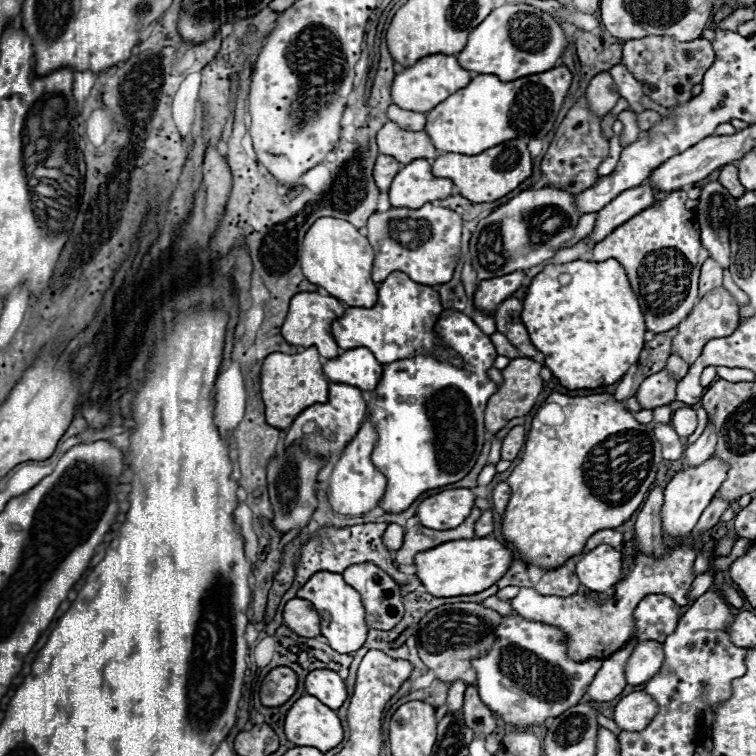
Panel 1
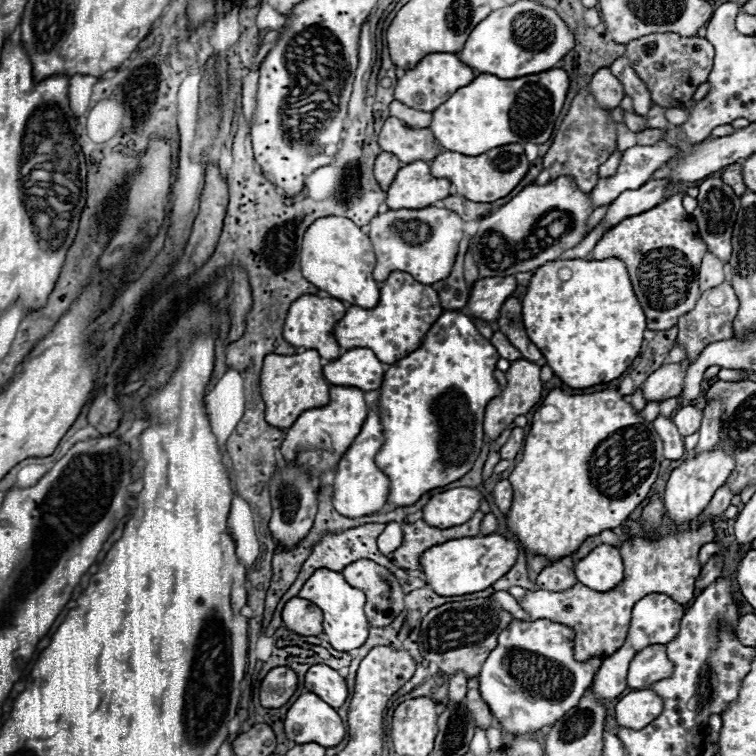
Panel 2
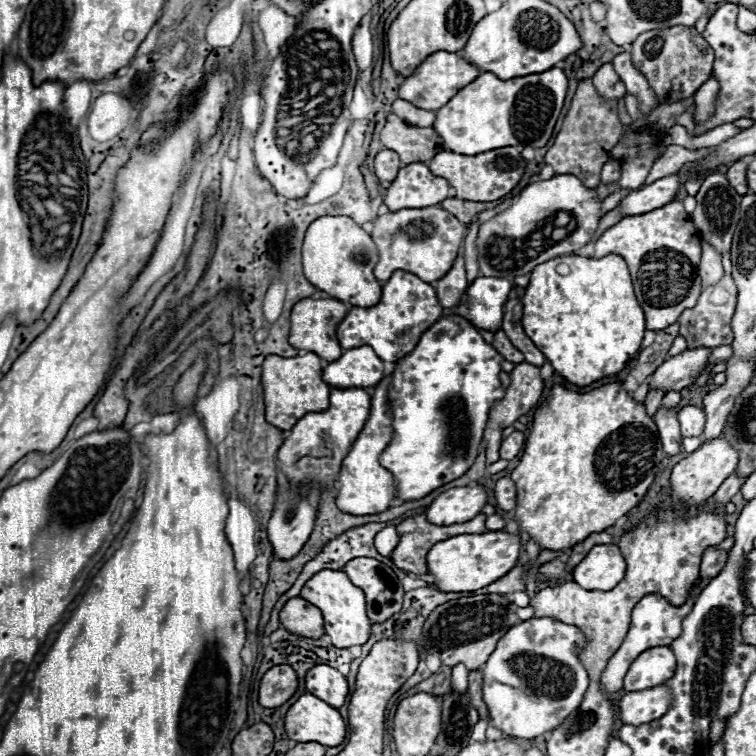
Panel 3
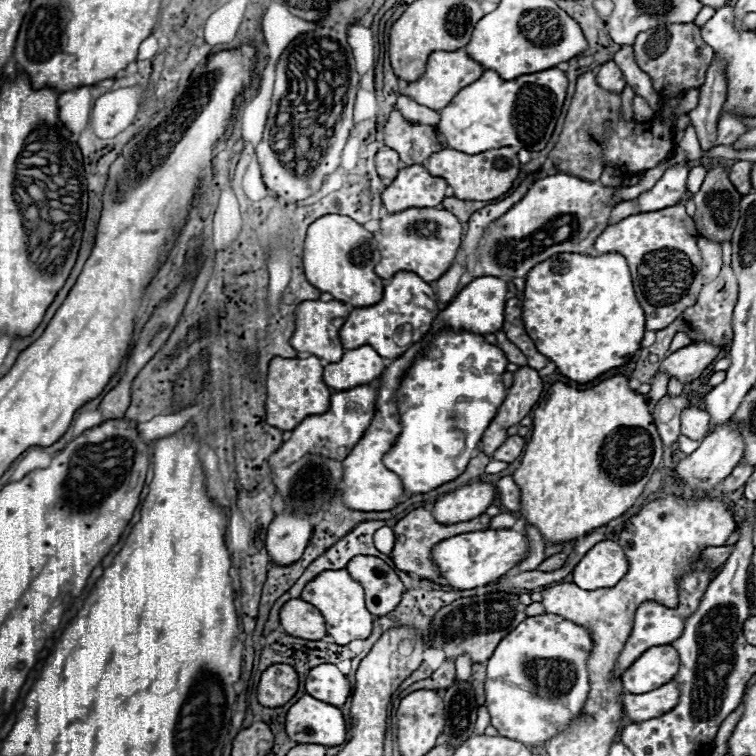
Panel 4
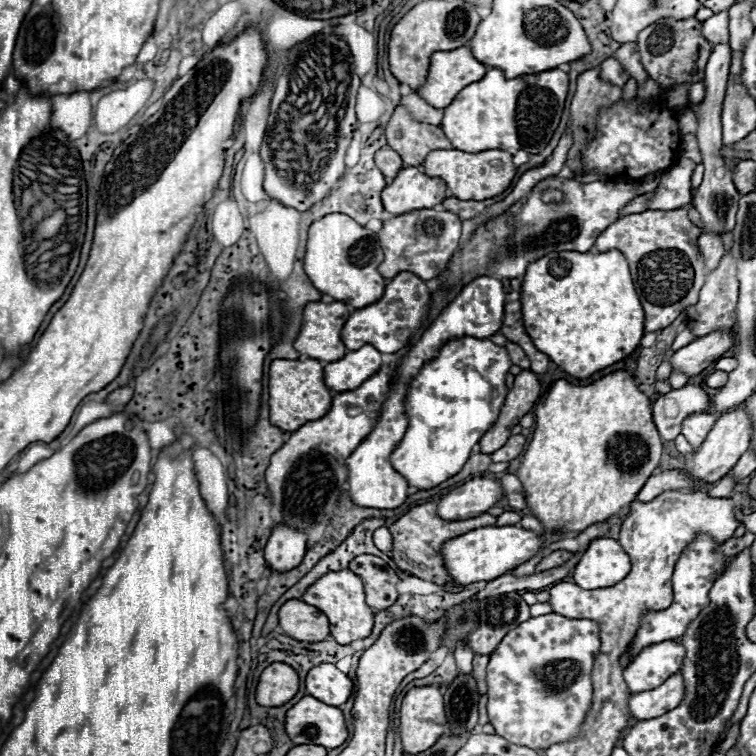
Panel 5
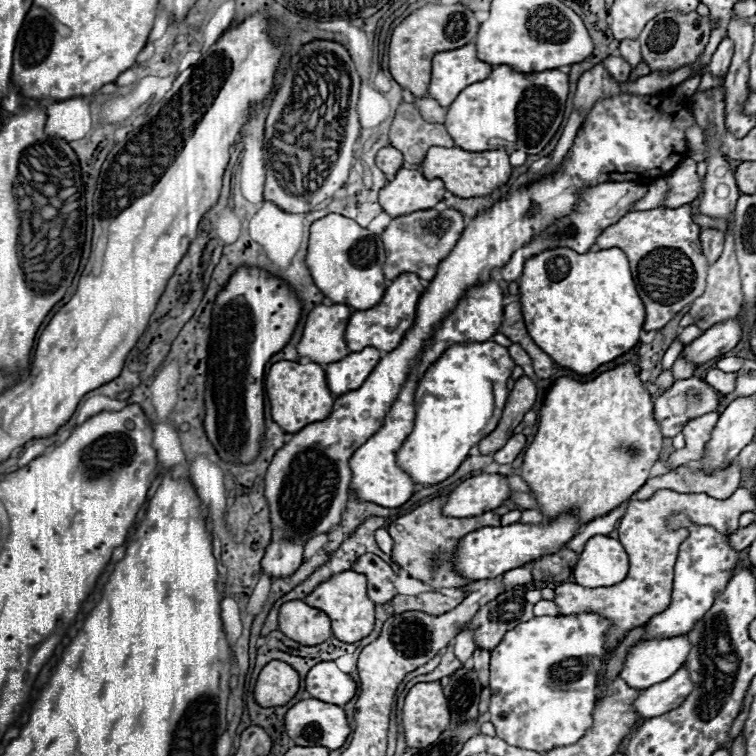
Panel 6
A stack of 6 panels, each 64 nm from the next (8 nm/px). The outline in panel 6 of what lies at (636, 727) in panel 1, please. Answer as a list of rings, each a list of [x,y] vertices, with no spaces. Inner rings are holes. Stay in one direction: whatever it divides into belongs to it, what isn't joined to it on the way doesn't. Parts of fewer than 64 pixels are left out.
[[[680,668],[668,680],[642,690],[632,706],[642,718],[654,718],[678,708],[684,702],[686,694],[690,694],[690,690],[692,682],[686,674],[686,668]]]

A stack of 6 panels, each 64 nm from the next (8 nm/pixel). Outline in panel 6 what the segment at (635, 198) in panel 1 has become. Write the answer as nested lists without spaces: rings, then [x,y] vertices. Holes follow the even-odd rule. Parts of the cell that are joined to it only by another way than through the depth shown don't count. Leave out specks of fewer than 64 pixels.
[[[684,158],[668,176],[668,194],[662,202],[664,208],[678,208],[690,204],[698,198],[702,190],[702,180],[696,176],[696,162],[692,158]]]

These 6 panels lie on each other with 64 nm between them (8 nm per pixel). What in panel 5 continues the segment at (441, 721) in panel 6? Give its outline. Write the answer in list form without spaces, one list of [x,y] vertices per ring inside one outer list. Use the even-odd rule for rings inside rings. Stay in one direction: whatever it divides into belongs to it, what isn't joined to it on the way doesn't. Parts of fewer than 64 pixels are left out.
[[[438,686],[412,688],[400,706],[400,738],[404,754],[428,750],[444,732],[446,712]]]

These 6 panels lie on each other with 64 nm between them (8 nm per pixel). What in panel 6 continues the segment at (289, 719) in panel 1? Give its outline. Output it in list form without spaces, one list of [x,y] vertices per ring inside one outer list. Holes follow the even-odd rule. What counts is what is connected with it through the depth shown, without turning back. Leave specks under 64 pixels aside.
[[[306,698],[286,712],[286,732],[298,746],[326,746],[328,750],[336,750],[346,742],[350,726],[340,706],[326,704],[316,698]]]

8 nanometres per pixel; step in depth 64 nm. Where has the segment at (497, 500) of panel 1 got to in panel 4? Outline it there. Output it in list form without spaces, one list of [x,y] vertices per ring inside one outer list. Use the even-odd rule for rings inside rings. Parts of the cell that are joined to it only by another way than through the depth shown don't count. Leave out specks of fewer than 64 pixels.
[[[512,476],[500,478],[498,484],[496,484],[496,490],[498,490],[500,504],[504,508],[508,508],[510,512],[518,512],[518,508],[520,508],[520,488],[512,480]]]

